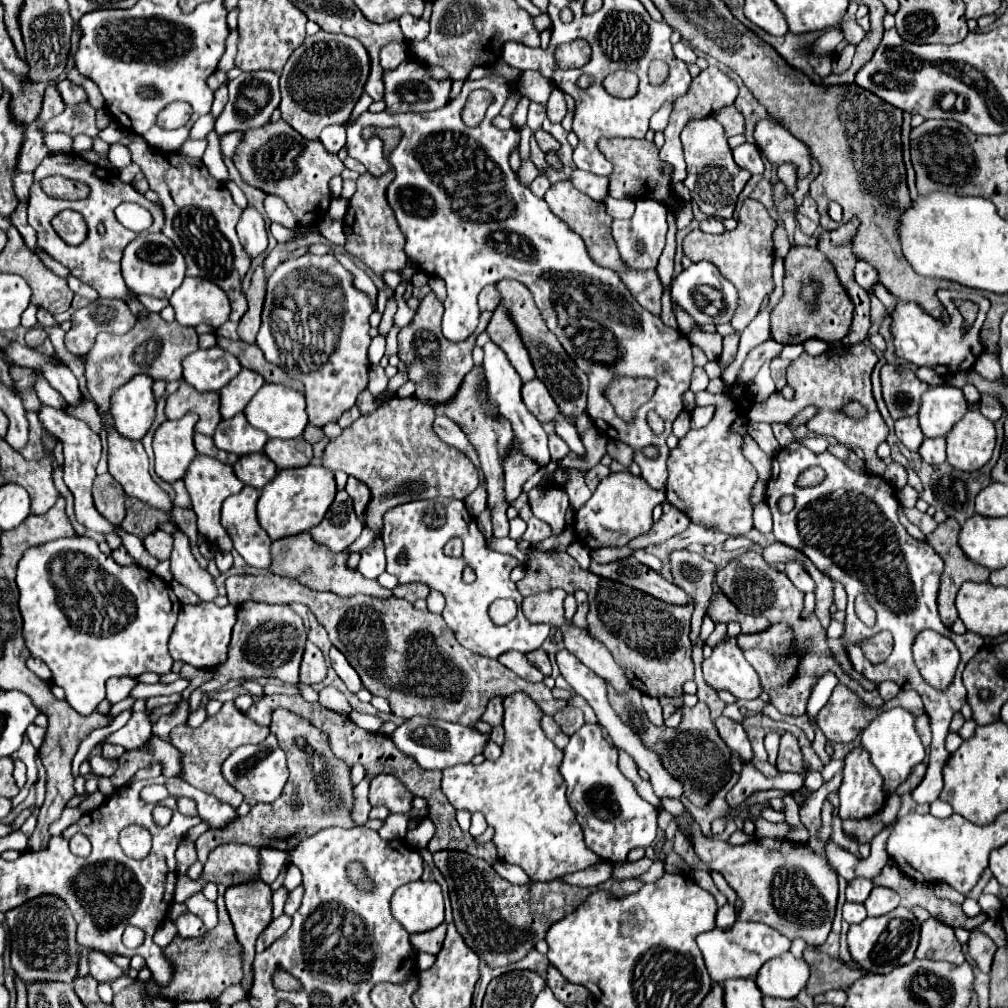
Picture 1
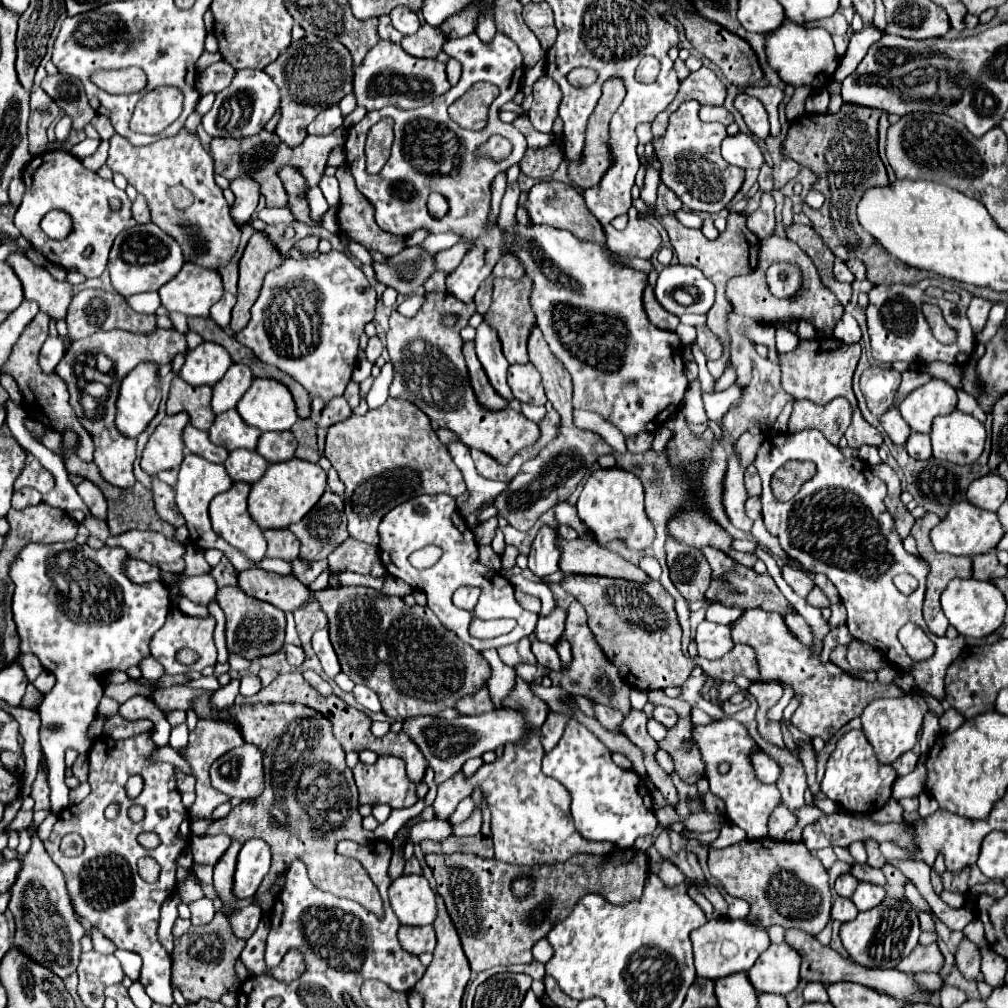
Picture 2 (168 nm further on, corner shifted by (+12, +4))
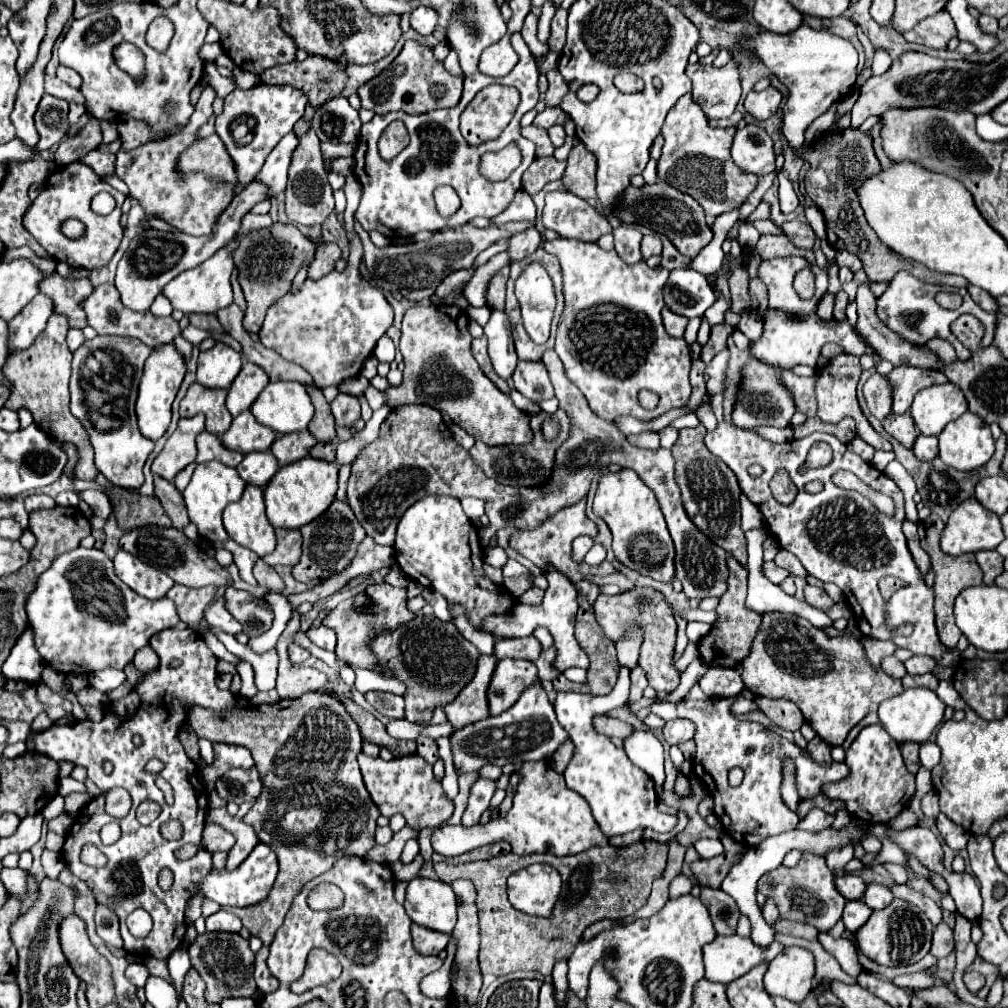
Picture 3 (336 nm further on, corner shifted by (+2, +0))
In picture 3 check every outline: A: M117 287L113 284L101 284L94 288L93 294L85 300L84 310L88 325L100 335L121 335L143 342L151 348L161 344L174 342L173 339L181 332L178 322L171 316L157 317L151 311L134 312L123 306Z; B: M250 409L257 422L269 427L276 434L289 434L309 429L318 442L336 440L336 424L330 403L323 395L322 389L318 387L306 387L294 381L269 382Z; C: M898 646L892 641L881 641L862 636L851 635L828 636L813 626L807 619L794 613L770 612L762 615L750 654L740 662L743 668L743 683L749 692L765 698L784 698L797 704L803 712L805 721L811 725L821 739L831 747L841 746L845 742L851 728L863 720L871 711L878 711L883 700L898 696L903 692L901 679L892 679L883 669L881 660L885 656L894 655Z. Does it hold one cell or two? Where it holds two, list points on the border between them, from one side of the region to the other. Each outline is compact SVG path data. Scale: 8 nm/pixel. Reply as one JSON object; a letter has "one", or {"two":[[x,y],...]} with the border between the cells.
{"A":"one","B":{"two":[[307,387],[306,391],[313,407],[312,418],[307,425],[308,428]]},"C":{"two":[[861,638],[866,658],[874,667],[879,669]]}}

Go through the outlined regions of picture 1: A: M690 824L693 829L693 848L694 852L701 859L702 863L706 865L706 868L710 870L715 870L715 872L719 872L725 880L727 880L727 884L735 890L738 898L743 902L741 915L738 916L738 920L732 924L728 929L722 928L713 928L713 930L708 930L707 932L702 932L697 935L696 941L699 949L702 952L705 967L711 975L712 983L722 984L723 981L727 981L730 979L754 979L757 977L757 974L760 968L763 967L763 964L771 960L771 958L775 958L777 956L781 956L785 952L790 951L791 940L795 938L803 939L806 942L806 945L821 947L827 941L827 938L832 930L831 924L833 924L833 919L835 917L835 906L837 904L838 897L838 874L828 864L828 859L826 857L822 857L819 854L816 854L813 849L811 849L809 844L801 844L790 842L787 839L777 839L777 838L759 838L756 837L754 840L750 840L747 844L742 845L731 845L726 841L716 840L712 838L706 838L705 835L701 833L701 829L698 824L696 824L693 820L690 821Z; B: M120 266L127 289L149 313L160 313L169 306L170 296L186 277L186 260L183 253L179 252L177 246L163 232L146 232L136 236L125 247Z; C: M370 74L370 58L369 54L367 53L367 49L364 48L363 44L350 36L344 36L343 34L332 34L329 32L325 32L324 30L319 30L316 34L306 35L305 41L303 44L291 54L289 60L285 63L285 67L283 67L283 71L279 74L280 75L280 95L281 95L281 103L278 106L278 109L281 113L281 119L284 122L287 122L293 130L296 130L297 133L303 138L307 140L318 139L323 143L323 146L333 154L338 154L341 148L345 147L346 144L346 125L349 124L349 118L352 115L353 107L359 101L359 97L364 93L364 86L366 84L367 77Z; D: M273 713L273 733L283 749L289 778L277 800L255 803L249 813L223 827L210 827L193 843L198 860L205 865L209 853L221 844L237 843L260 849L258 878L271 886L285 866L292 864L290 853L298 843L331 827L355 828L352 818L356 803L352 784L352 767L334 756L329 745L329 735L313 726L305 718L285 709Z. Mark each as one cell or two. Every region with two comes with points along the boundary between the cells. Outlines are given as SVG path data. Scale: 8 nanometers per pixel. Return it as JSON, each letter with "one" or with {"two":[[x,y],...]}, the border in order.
{"A":{"two":[[738,919],[765,923],[791,939]]},"B":{"two":[[136,297],[141,294],[148,294],[168,299]]},"C":{"two":[[344,126],[342,124],[327,125],[319,133],[318,138]]},"D":{"two":[[260,849],[265,846],[274,847],[289,853]]}}

